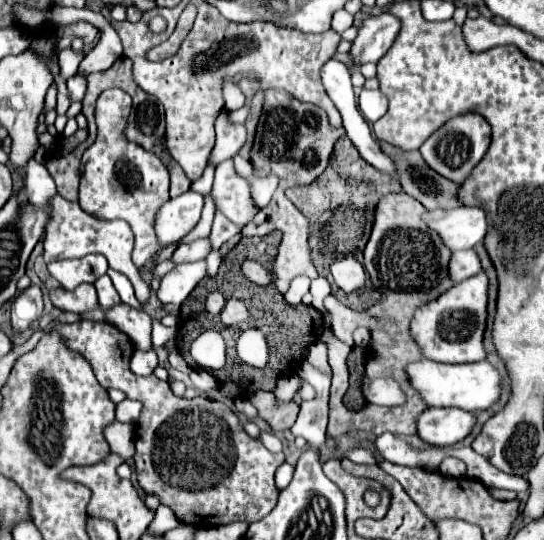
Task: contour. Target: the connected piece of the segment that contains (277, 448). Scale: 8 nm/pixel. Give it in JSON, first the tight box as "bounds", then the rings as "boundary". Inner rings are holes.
{"bounds":[259,431,283,453],"boundary":[[[261,431],[259,440],[269,449],[271,452],[278,453],[283,450],[282,442],[271,432]]]}

